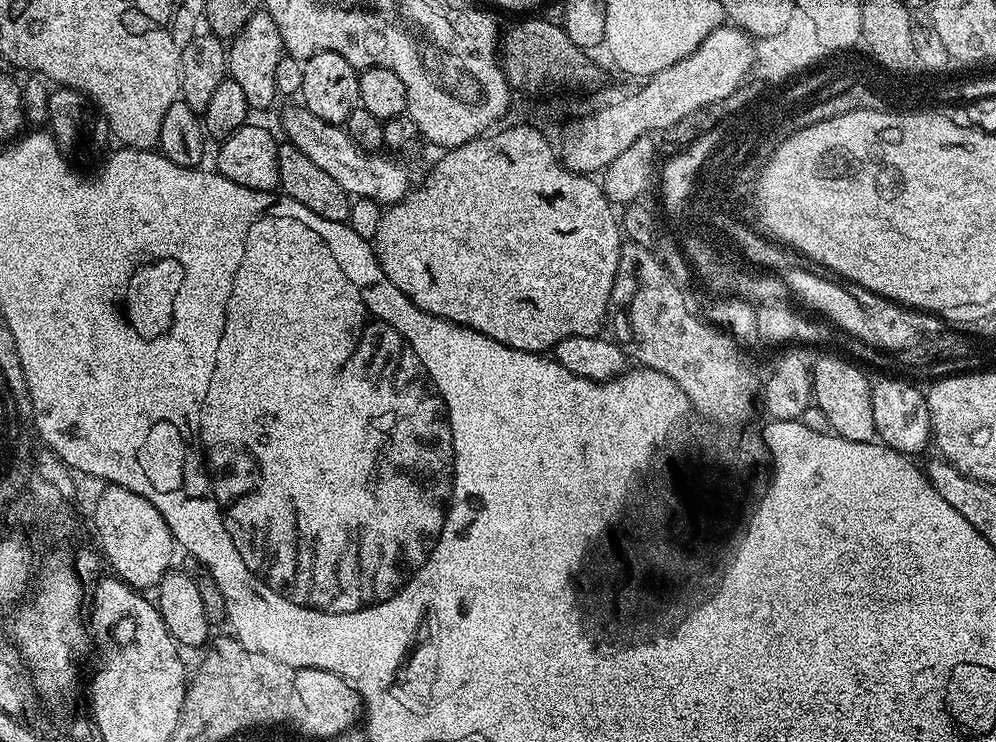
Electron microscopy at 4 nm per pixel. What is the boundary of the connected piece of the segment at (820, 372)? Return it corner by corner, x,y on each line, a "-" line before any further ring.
816,356
812,361
812,399
826,414
831,431
850,442
877,439
874,410
870,407
872,380
851,359
840,356

